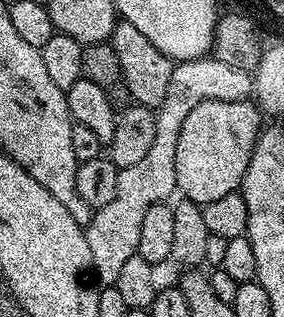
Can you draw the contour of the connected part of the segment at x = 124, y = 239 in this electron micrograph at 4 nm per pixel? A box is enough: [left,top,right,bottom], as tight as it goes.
[84,58,254,285]

